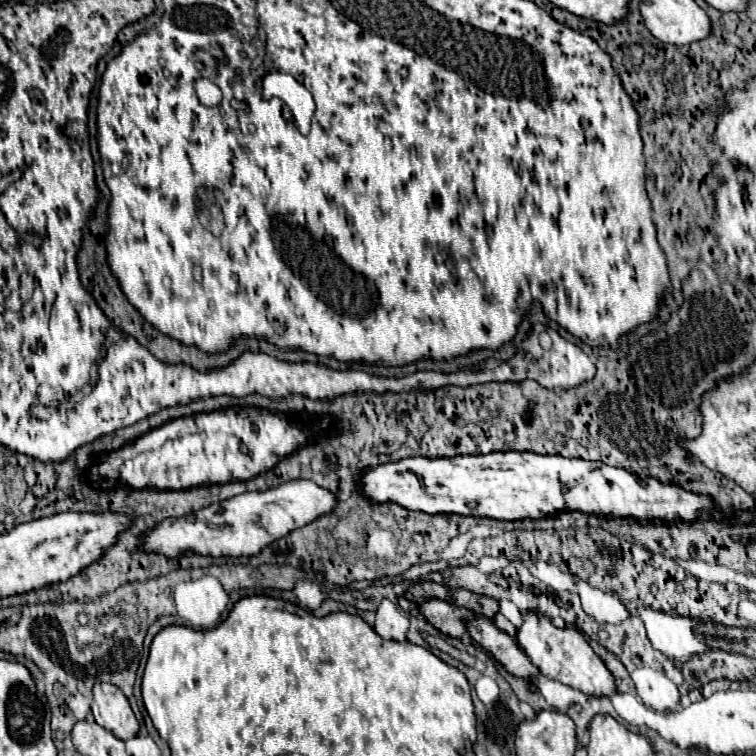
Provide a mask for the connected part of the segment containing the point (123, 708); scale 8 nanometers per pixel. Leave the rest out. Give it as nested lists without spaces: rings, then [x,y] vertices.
[[[96,684],[92,689],[91,712],[94,720],[120,740],[130,740],[138,732],[138,720],[120,688],[114,684]]]

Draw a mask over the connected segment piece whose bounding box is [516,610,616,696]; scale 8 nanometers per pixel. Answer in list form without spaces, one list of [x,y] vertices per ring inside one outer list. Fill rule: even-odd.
[[[528,610],[522,614],[522,626],[518,626],[516,642],[526,652],[530,662],[548,678],[558,680],[574,690],[580,690],[588,696],[608,696],[616,692],[614,678],[604,662],[594,654],[584,634],[576,628],[556,628],[546,616],[536,610]]]

